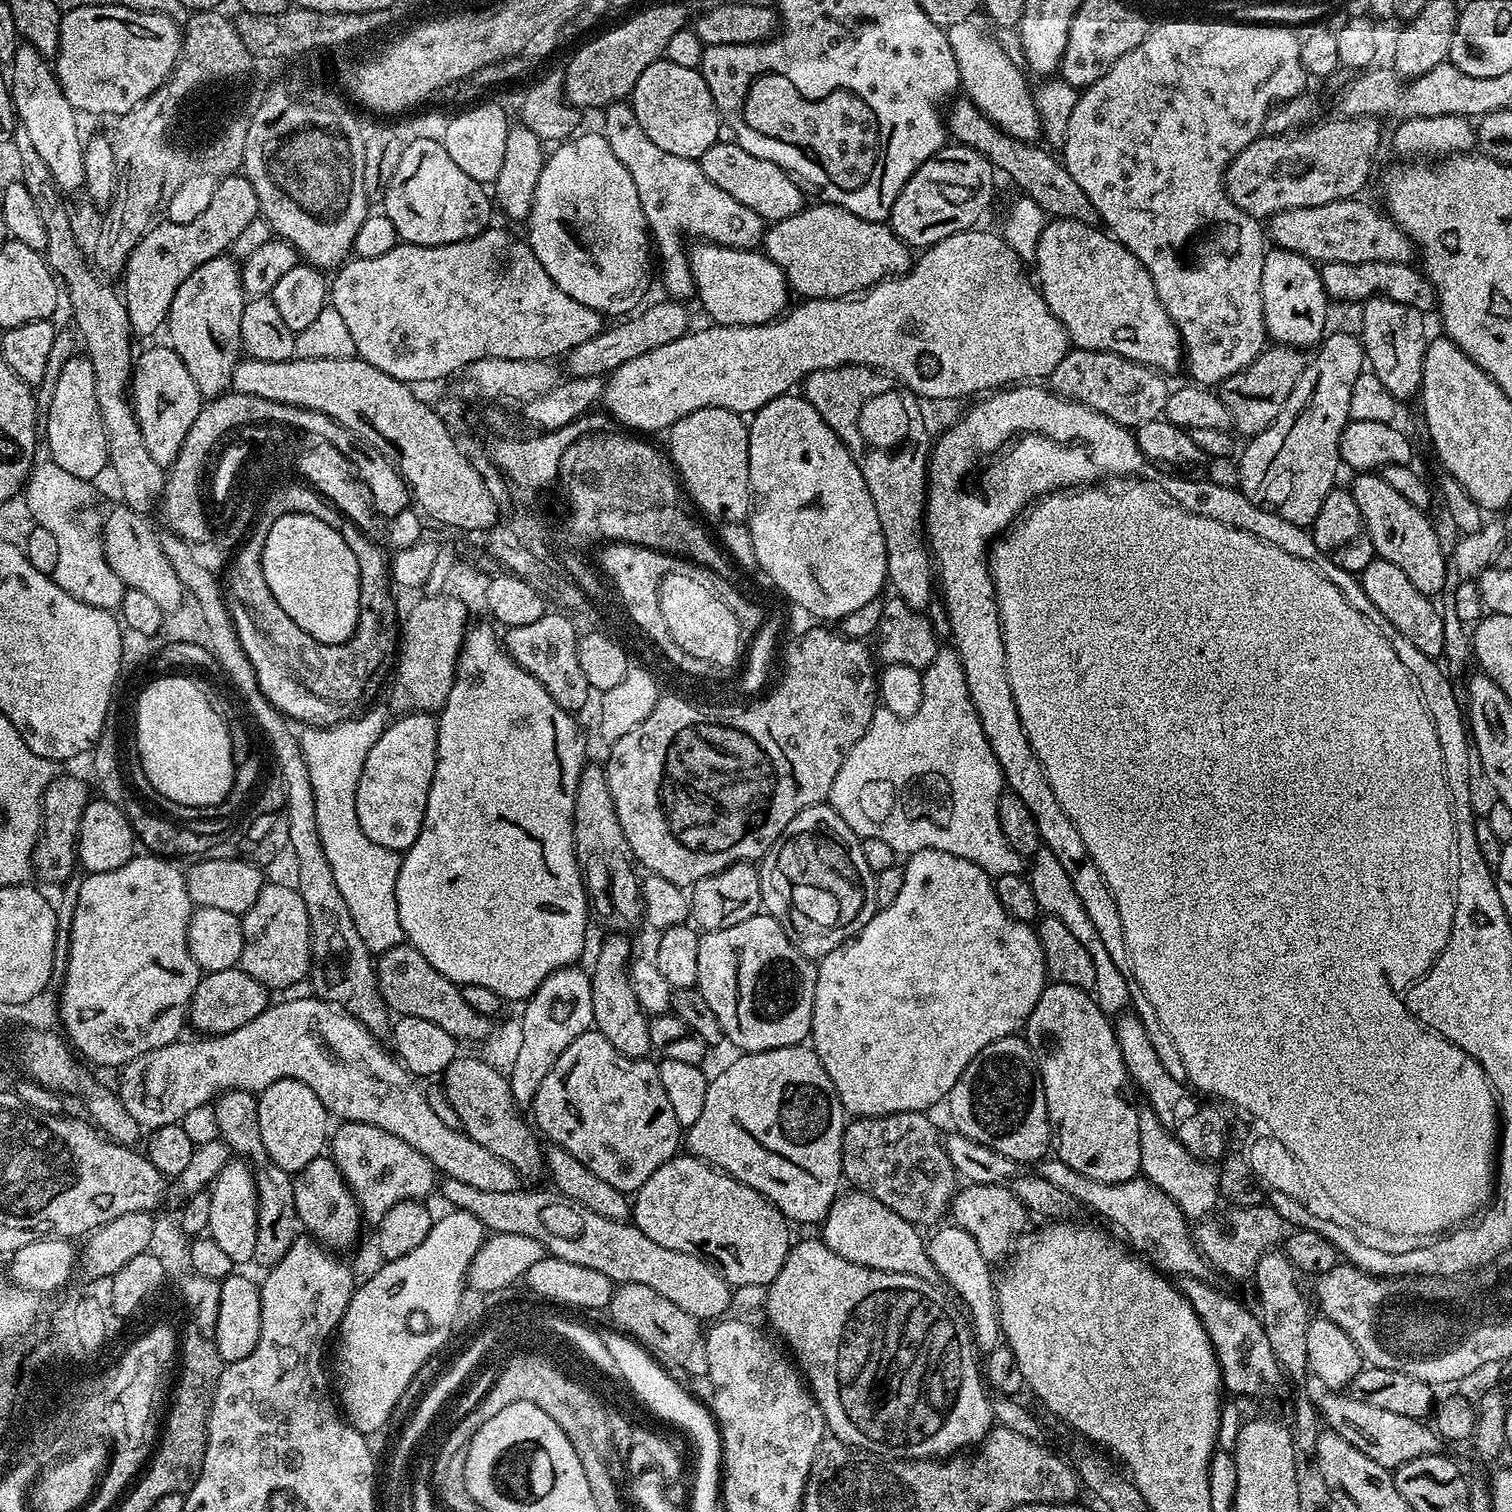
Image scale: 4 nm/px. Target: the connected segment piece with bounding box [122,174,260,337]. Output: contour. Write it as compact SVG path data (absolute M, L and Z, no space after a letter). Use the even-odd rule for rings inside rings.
M235 174L220 182L209 206L192 222L163 222L150 227L129 254L122 273L122 299L128 307L133 333L140 337L148 336L159 328L161 331L175 292L183 280L196 267L216 256L225 255L231 249L234 238L238 238L238 234L242 234L242 230L246 230L246 226L250 226L250 222L259 215L260 203L258 194L254 194L254 186L247 176Z

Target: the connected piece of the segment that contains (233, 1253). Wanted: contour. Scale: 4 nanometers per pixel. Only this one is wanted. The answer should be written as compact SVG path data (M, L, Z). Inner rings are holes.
M239 1158L229 1159L210 1185L210 1222L207 1235L230 1258L233 1266L251 1265L254 1261L254 1238L258 1238L258 1202L252 1169Z

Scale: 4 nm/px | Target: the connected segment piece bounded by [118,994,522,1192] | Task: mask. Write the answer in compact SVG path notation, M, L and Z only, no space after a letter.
M307 994L308 996L300 996L297 1000L280 1000L269 1003L266 1010L262 1010L262 1014L258 1014L258 1018L250 1018L250 1022L246 1022L246 1026L238 1026L238 1030L227 1032L221 1036L205 1035L200 1040L187 1040L181 1038L174 1041L173 1044L162 1046L158 1050L150 1050L146 1054L142 1054L138 1058L134 1058L129 1064L123 1065L119 1069L120 1088L118 1087L118 1095L122 1106L126 1108L127 1113L134 1118L134 1122L140 1124L141 1129L151 1130L153 1128L161 1128L167 1124L180 1124L183 1121L183 1116L188 1116L191 1112L196 1112L204 1103L215 1101L216 1097L221 1092L229 1092L231 1088L237 1088L243 1092L259 1094L265 1092L271 1084L279 1080L297 1080L306 1086L310 1086L310 1090L314 1090L314 1094L318 1094L318 1102L322 1102L322 1106L327 1110L329 1117L335 1118L340 1122L351 1122L353 1124L369 1124L370 1126L378 1126L382 1130L386 1130L390 1134L394 1134L398 1138L402 1138L402 1142L407 1142L410 1146L414 1146L414 1150L418 1150L420 1154L426 1158L430 1158L430 1162L435 1166L437 1173L441 1177L449 1180L457 1180L458 1182L466 1182L466 1186L474 1186L477 1190L486 1190L487 1192L518 1192L522 1188L522 1177L519 1172L507 1164L502 1158L498 1158L498 1154L490 1154L490 1150L486 1150L486 1146L478 1146L478 1142L474 1142L474 1138L470 1138L460 1128L451 1128L446 1126L438 1119L438 1114L434 1114L434 1110L430 1110L430 1102L426 1095L425 1089L420 1089L417 1077L413 1076L399 1059L387 1047L383 1048L381 1041L372 1035L370 1030L366 1030L366 1026L362 1026L362 1022L355 1020L351 1014L344 1008L338 1007L337 1004L331 1004L325 1000L317 1000L315 995Z

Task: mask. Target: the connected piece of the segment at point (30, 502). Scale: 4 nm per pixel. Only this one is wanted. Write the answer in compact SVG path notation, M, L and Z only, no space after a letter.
M51 458L37 459L32 473L22 489L22 504L29 508L35 523L50 530L58 538L58 566L54 566L51 578L66 594L78 598L95 608L119 609L125 594L122 578L114 574L104 557L104 541L98 531L98 524L80 516L80 507L92 500L89 481L74 478Z

